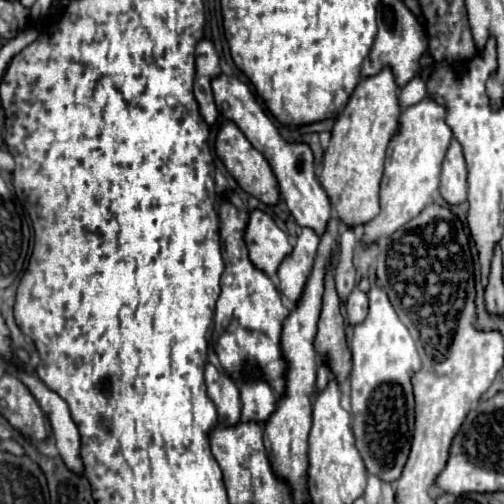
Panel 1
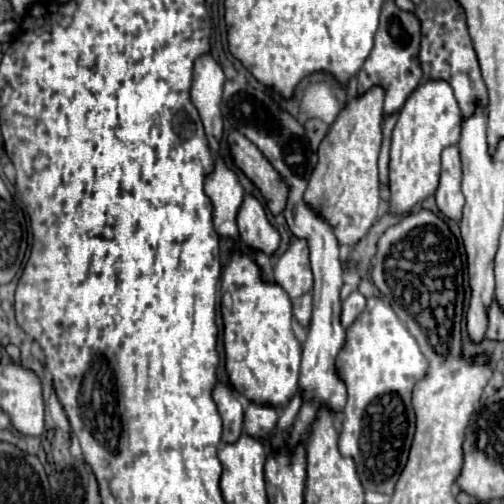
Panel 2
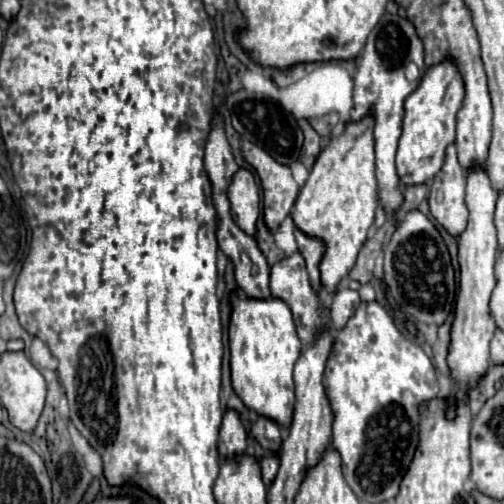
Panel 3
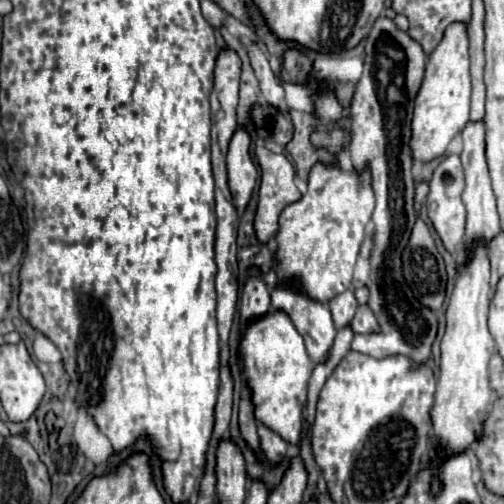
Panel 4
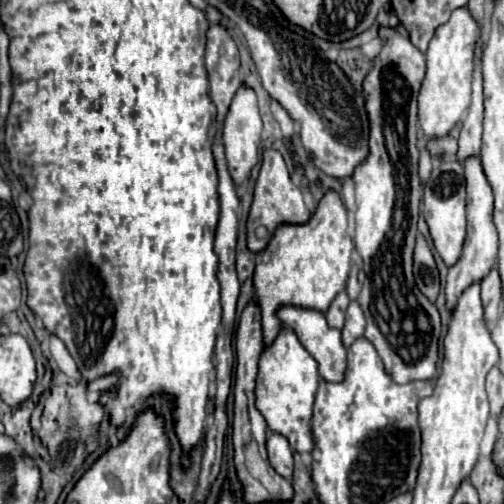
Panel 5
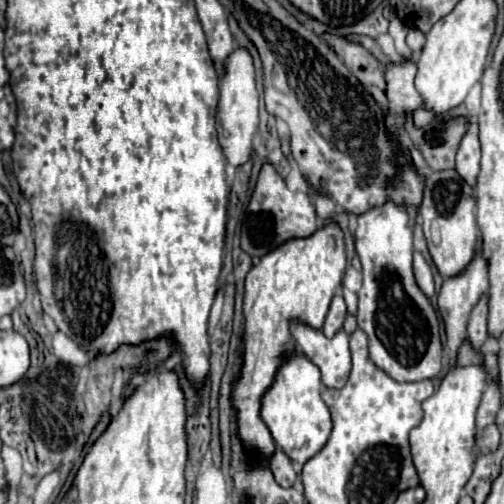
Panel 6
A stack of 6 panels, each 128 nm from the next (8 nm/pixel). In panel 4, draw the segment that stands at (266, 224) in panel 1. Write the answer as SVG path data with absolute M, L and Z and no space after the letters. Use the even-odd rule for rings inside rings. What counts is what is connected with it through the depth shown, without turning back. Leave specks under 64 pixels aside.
M238 128L230 140L226 166L228 166L228 186L232 192L232 204L240 216L248 208L258 178L248 148L250 148L250 136L242 128Z

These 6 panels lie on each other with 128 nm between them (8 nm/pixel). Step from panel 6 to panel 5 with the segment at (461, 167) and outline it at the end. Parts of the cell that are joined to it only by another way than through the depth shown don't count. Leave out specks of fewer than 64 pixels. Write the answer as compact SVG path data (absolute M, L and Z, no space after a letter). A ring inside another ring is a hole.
M478 38L474 50L474 74L472 74L472 104L464 118L464 126L460 132L458 154L456 160L464 160L472 154L480 152L480 136L482 136L482 120L484 120L484 94L482 94L482 40Z

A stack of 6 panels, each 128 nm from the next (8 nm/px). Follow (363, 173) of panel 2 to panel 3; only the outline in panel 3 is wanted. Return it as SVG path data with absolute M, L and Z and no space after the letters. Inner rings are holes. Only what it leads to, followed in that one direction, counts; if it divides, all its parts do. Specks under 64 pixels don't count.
M372 110L358 122L348 122L340 136L332 136L324 146L302 186L292 208L294 224L310 234L326 240L328 250L320 264L322 284L328 292L352 270L356 256L374 224L378 206L378 184L374 174L374 114Z

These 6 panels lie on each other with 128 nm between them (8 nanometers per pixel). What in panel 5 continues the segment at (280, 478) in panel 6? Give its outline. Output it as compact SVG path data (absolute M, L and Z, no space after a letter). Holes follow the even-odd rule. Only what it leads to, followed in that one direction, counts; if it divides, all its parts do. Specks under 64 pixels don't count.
M270 432L268 434L268 440L266 440L266 448L268 448L268 460L272 464L272 468L286 480L290 480L292 476L292 450L290 450L290 444L288 440L282 436L282 434L274 434Z

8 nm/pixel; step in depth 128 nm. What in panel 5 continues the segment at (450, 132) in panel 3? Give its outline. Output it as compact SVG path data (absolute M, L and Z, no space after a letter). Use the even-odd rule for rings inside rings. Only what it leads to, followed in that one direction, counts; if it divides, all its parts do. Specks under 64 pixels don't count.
M458 8L452 12L450 20L442 24L426 52L426 78L418 94L418 124L428 138L446 136L456 122L462 118L464 110L470 106L470 82L472 82L472 56L478 38L478 26L472 20L468 8Z

